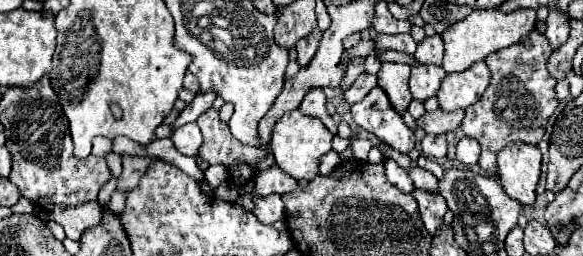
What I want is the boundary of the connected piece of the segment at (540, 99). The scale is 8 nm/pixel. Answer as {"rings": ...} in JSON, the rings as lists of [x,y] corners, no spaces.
{"rings":[[[533,30],[531,34],[527,34],[527,38],[523,38],[523,42],[497,50],[495,54],[489,54],[485,58],[491,70],[491,84],[487,86],[483,96],[465,110],[461,130],[479,142],[479,166],[493,178],[497,176],[497,152],[509,142],[517,140],[525,144],[539,144],[545,134],[547,120],[559,104],[555,96],[557,80],[547,70],[547,58],[551,56],[551,52],[553,50],[547,38],[541,32]]]}

